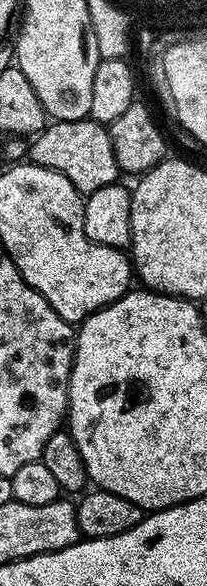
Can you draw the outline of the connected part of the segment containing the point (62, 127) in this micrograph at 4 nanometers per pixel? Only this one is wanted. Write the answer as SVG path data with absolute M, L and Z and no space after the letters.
M90 116L76 121L52 120L30 138L29 161L65 175L75 190L84 195L116 184L121 177L117 155L113 155L110 128L104 122L91 120Z

